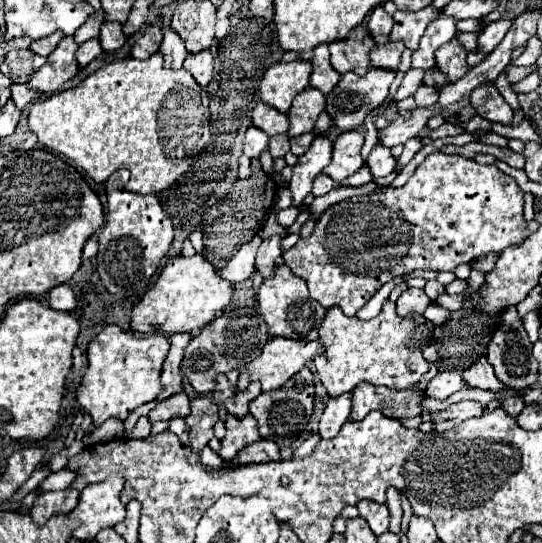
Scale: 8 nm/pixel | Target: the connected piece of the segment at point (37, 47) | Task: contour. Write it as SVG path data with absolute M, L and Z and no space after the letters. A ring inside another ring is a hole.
M54 32L54 34L50 34L50 36L42 38L42 40L34 40L32 46L30 46L30 50L34 50L34 52L40 54L40 56L48 56L48 54L58 46L58 42L60 42L62 38L64 38L62 32Z

